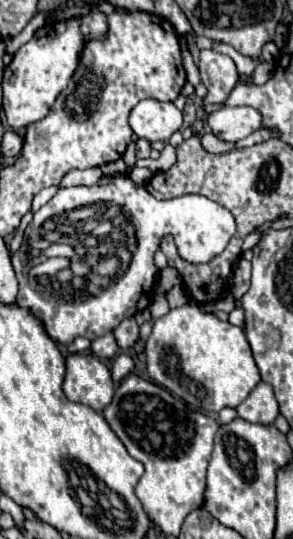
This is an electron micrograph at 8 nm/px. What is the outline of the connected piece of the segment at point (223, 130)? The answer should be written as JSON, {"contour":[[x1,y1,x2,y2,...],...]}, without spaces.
{"contour":[[221,107,207,117,213,135,223,141,239,141,261,129,261,115,253,107]]}

